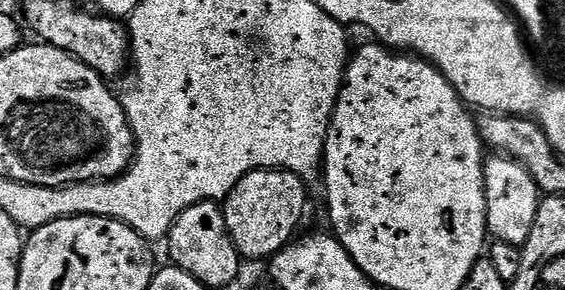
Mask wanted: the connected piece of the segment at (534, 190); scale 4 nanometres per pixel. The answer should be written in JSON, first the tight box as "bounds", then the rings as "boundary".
{"bounds":[483,154,540,247],"boundary":[[[501,154],[491,157],[483,163],[487,233],[499,243],[521,247],[532,232],[540,193],[530,172],[517,160]]]}

